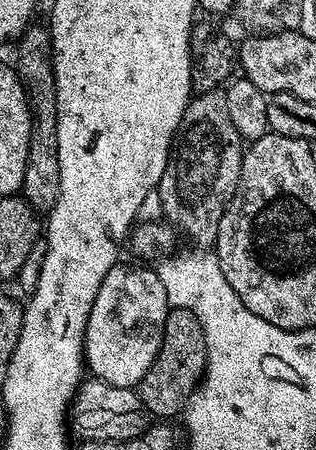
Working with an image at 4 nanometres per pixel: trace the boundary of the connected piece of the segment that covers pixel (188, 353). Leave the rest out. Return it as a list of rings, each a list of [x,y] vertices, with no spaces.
[[[171,309],[164,320],[162,343],[152,360],[152,368],[148,368],[148,372],[136,387],[140,401],[155,419],[174,420],[170,418],[176,417],[177,414],[179,417],[185,411],[205,373],[206,345],[200,320],[196,320],[196,316],[190,310]]]

